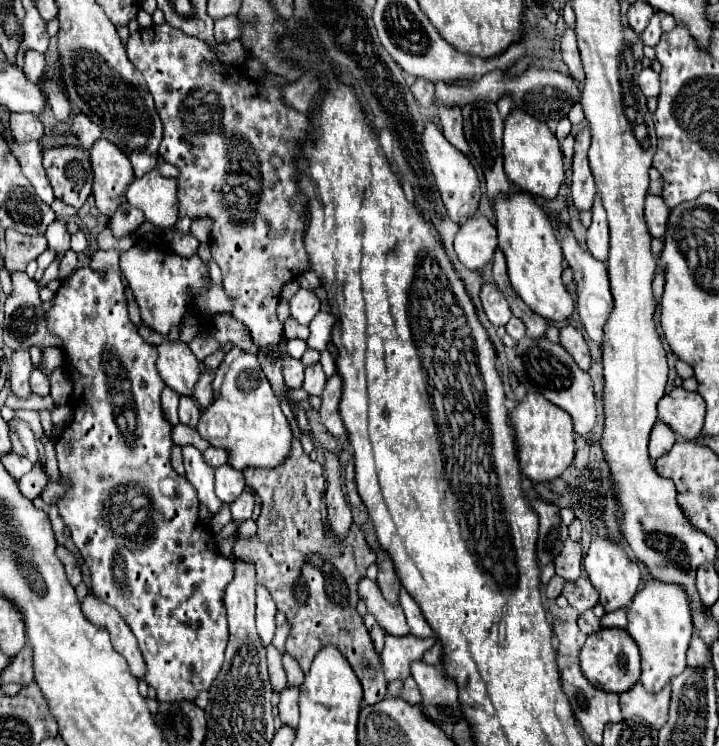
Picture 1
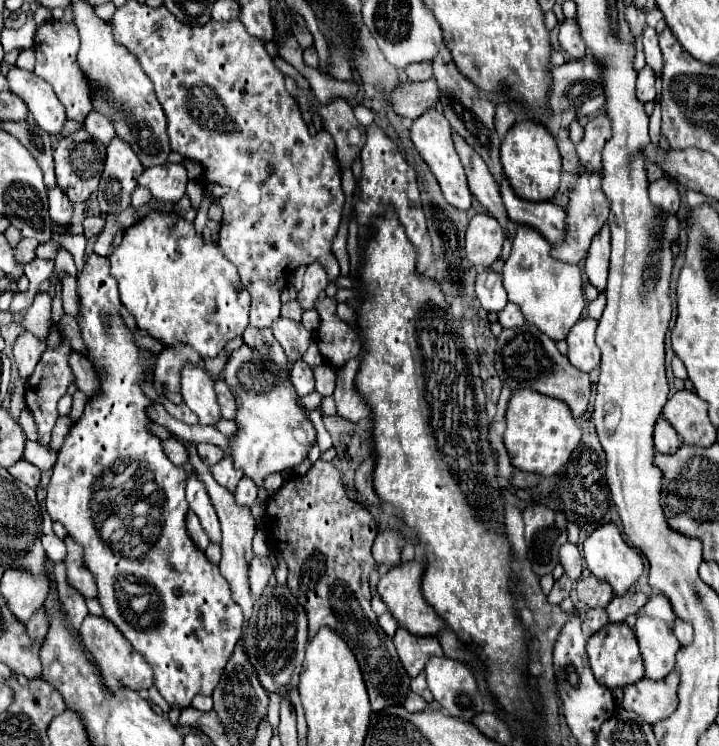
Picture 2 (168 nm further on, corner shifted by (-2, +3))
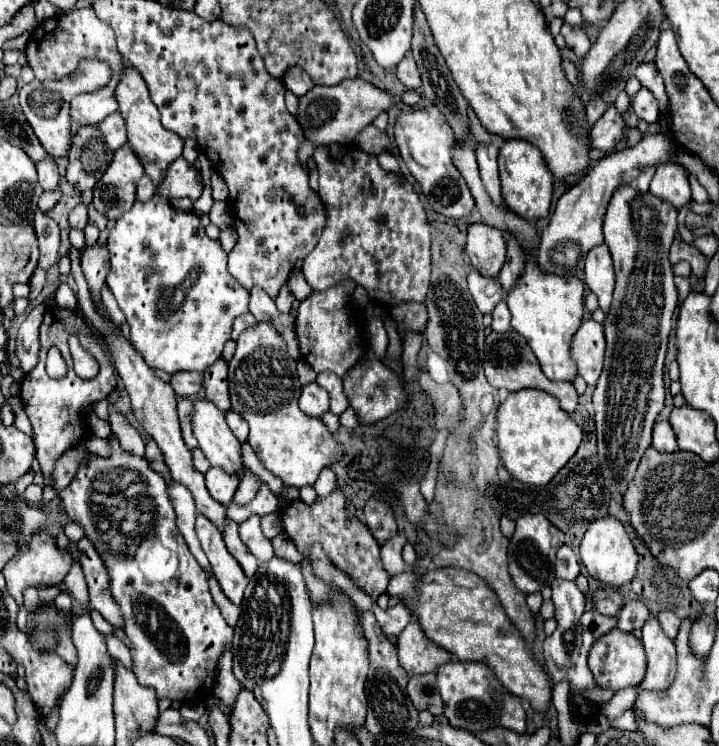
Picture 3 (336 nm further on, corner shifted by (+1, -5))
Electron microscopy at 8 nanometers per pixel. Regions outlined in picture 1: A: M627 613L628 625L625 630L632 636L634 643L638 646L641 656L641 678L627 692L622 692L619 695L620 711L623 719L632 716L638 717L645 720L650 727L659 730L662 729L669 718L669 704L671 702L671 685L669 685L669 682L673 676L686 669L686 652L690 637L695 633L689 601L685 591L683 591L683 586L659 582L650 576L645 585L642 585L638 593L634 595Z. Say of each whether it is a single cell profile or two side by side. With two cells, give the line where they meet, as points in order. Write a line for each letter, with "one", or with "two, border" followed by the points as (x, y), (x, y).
A: two, border (639, 681), (649, 691), (657, 691), (666, 684), (668, 685)

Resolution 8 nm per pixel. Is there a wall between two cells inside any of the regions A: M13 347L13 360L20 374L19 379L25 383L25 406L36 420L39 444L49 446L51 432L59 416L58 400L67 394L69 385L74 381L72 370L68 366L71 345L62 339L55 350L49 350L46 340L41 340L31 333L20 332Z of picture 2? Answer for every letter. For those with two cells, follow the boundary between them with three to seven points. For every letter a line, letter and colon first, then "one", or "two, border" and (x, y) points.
A: two, border (47, 348), (27, 378), (26, 384)

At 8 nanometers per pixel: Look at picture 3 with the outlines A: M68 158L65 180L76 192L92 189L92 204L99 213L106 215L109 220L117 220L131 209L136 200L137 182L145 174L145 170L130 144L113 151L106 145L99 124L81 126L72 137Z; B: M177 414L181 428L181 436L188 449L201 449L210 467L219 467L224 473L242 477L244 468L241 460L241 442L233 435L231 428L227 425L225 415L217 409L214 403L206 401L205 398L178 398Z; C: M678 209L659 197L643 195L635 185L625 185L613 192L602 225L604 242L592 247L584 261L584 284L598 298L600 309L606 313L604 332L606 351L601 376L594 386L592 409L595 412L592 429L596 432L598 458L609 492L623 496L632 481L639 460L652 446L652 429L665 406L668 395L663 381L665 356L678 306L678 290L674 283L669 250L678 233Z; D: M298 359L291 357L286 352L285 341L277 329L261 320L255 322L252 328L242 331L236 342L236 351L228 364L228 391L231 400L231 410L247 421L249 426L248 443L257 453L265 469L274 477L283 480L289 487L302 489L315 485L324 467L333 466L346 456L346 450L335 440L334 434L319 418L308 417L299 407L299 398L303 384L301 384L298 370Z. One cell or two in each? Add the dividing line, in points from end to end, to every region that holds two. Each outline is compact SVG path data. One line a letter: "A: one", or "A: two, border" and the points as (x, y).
A: two, border (114, 151), (109, 164), (92, 189)
B: two, border (195, 399), (193, 401), (191, 427), (198, 447)
C: two, border (604, 242), (610, 254), (615, 277), (608, 314)
D: one

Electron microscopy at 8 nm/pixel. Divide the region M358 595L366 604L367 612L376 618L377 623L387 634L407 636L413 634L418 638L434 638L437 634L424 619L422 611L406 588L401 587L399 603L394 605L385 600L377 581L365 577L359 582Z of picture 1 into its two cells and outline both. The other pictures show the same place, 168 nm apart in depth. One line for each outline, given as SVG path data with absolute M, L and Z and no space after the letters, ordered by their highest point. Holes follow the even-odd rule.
M365 577L359 582L358 595L366 604L367 612L376 618L377 623L387 634L393 636L407 636L411 633L406 615L400 605L394 605L385 600L377 581Z
M401 587L400 589L398 605L403 608L404 615L406 615L407 618L407 624L413 636L437 639L437 634L432 630L428 622L426 622L418 604L414 598L408 594L406 588Z

